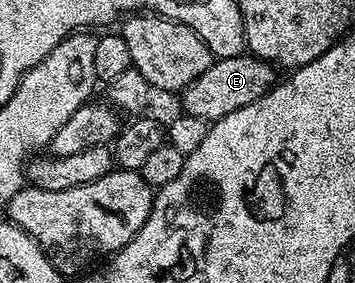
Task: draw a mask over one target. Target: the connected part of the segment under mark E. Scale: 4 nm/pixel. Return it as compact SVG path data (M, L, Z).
M240 55L237 57L221 57L212 60L209 71L193 83L189 83L187 89L182 90L182 112L189 115L197 115L197 119L205 122L220 121L229 111L237 111L241 107L249 107L257 99L271 92L271 88L277 84L276 66L269 61L263 61L259 57Z

